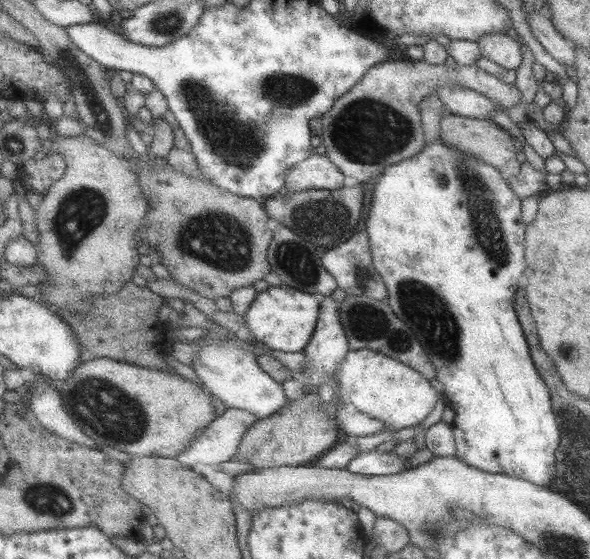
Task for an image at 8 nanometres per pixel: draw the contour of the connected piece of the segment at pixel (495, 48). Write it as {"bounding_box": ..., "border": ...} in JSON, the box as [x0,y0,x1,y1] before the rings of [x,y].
{"bounding_box":[475,33,520,70],"border":[[[506,33],[484,34],[475,43],[482,57],[490,59],[500,67],[515,70],[520,65],[520,44]]]}

